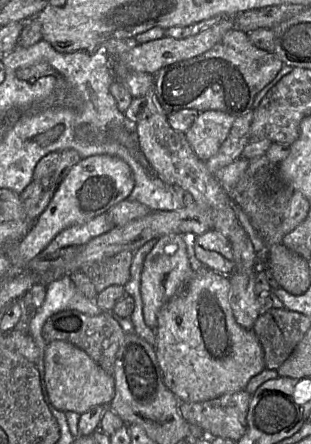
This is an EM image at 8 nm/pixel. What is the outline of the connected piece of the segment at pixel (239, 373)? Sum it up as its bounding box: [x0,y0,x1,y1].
[156,264,265,402]

